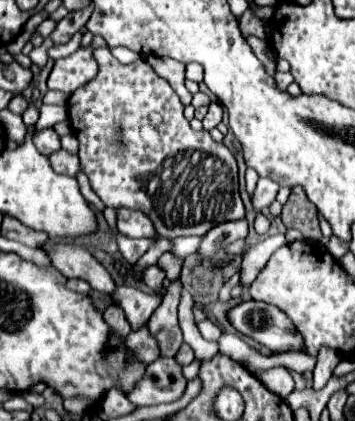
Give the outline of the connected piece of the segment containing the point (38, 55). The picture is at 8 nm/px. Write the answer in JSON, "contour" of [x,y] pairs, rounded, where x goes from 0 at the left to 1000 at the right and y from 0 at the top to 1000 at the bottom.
{"contour":[[[124,93],[121,105],[113,112],[96,114],[82,128],[87,145],[110,162],[127,154],[130,140],[135,138],[135,116],[141,116],[146,107],[152,107],[146,93]]]}

